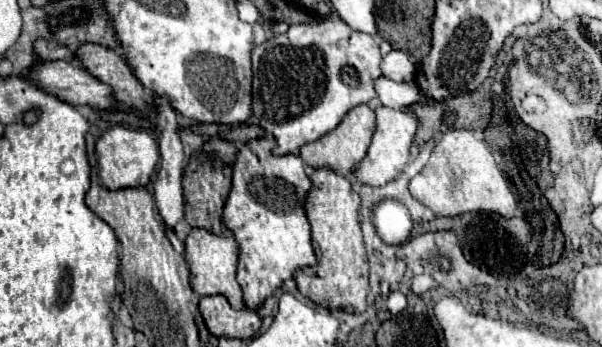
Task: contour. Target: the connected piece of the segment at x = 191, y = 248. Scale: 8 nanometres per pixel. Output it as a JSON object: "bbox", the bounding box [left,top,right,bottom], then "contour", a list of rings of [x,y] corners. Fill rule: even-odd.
{"bbox":[184,229,244,309],"contour":[[[192,229],[184,241],[186,263],[190,267],[190,285],[192,289],[206,295],[224,295],[234,309],[244,309],[244,299],[240,285],[236,283],[236,261],[238,261],[238,243],[234,237],[218,237],[206,229]]]}

